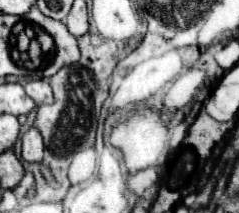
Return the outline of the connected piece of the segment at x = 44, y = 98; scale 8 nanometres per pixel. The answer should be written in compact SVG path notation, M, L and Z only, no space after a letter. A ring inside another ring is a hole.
M35 79L35 81L27 81L25 83L25 93L37 103L37 105L43 105L43 103L53 103L53 93L51 93L51 87L47 81L43 79Z

